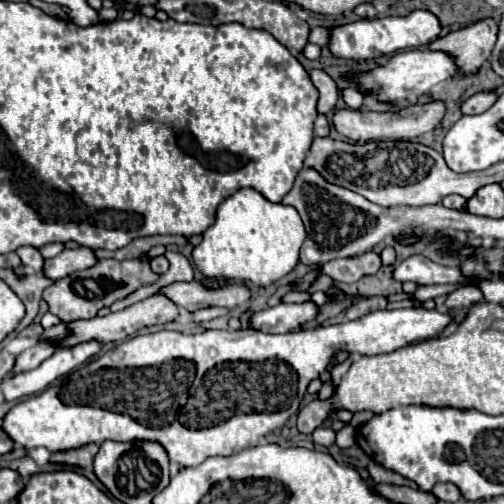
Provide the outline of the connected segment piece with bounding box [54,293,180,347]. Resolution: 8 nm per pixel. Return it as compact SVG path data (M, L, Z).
M156 293L144 301L138 301L122 311L110 313L106 317L92 317L92 319L78 319L78 321L70 321L68 323L68 335L62 337L58 343L54 343L56 347L74 347L78 343L86 343L86 341L98 341L102 345L110 345L110 343L122 343L126 341L126 337L134 335L136 331L150 327L150 325L164 325L168 321L178 319L178 307L162 293Z

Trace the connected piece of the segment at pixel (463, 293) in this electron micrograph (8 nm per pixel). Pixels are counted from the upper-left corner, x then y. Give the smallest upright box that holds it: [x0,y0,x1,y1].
[446,287,482,309]

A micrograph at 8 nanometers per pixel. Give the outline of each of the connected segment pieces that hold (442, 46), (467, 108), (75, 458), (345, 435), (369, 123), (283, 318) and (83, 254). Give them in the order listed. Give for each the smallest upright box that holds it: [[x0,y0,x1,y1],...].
[[428,19,496,75],[462,93,498,115],[50,443,98,469],[336,425,356,449],[332,101,446,143],[250,301,320,333],[44,247,98,281]]

